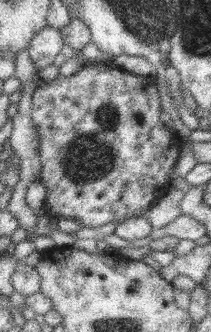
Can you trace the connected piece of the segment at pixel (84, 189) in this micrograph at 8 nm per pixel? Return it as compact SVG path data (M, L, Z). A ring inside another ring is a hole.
M85 65L82 70L71 76L60 75L40 88L36 86L32 98L31 118L36 131L38 131L38 153L40 153L41 170L38 180L47 189L45 210L48 214L74 219L82 223L83 227L98 228L110 223L115 226L132 217L147 216L149 209L171 189L169 175L176 166L184 142L164 127L160 121L160 94L158 94L158 86L155 84L155 77L138 76L120 69L110 69L106 66Z

